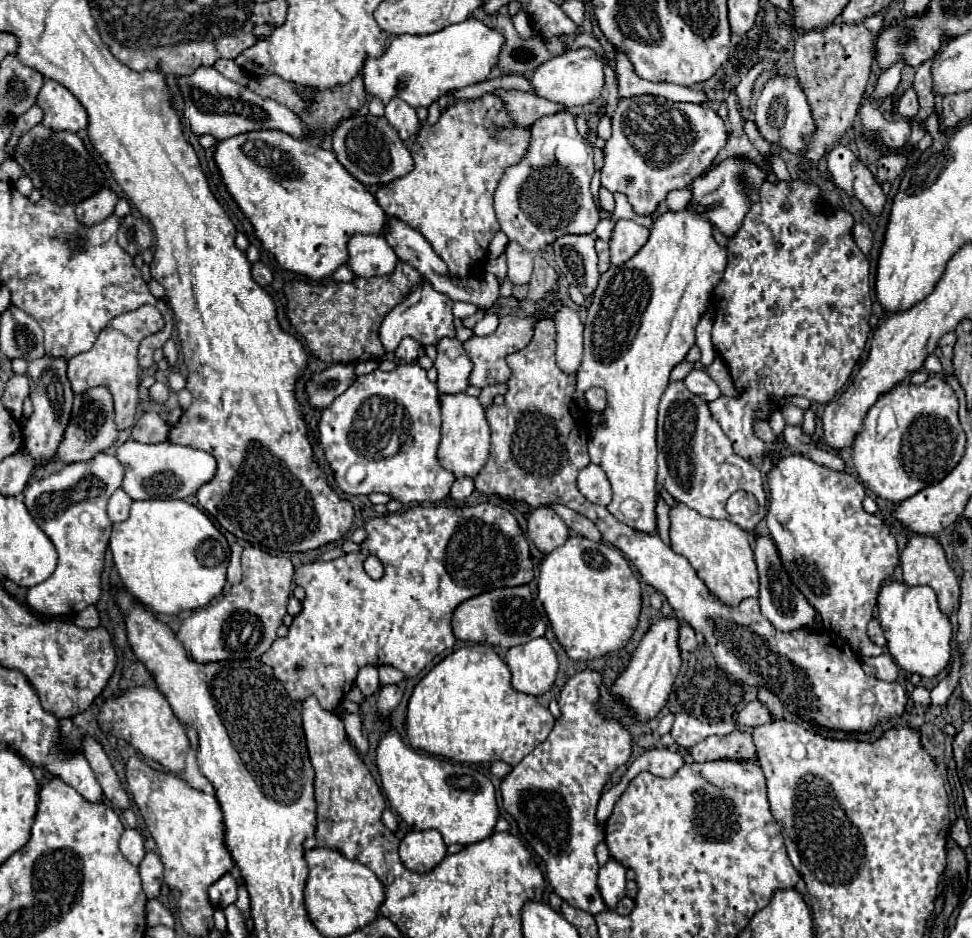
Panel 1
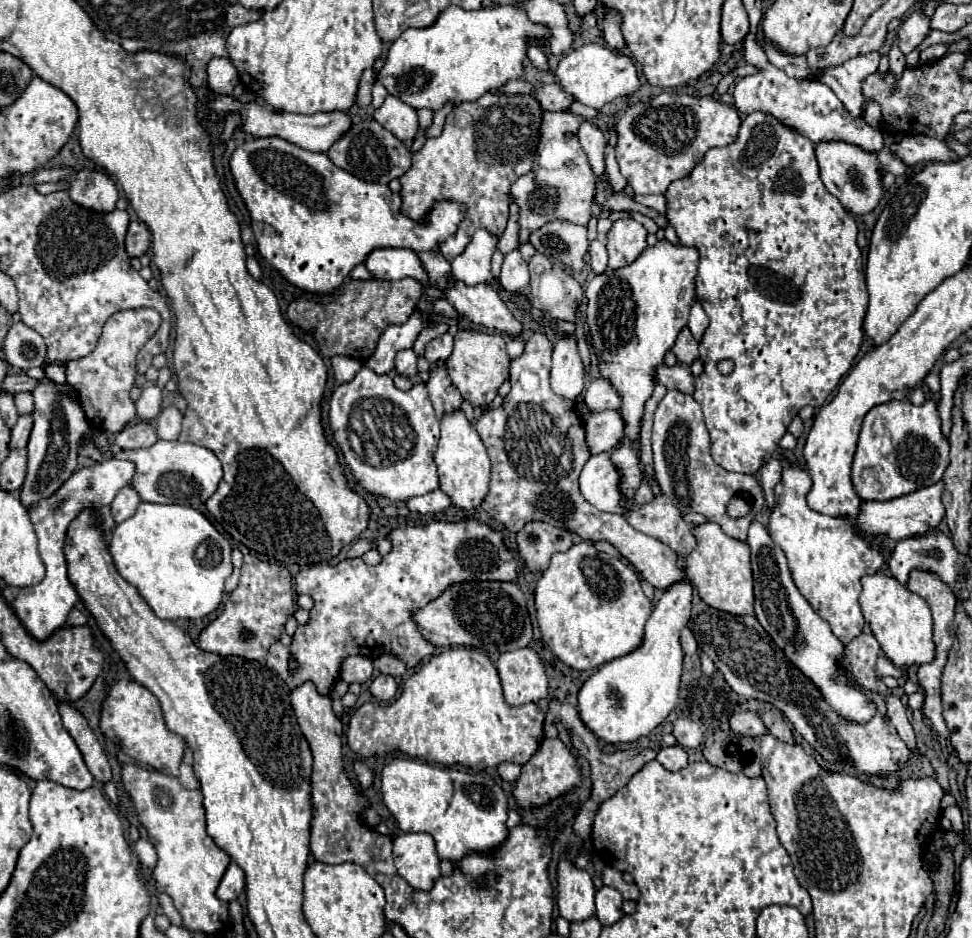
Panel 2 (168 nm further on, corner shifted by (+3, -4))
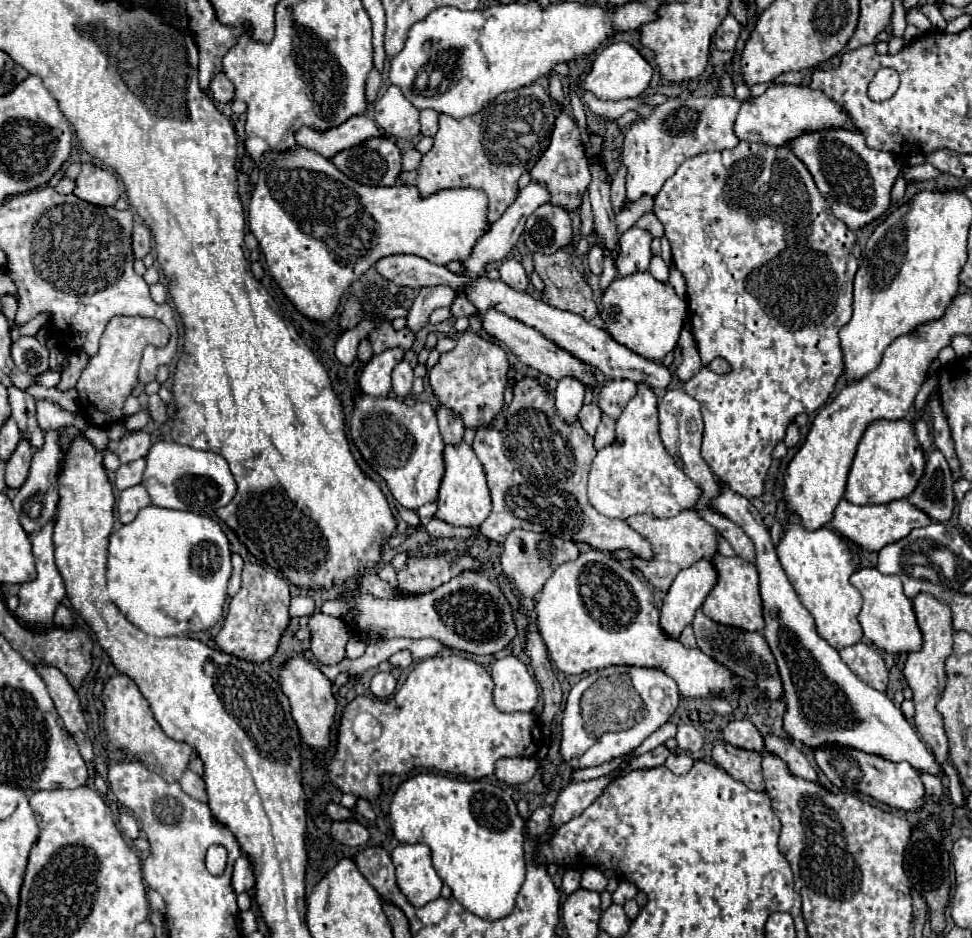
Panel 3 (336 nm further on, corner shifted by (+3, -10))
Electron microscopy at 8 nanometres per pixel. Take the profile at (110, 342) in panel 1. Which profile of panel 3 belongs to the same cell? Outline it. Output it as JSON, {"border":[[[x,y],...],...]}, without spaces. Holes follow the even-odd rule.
{"border":[[[115,316],[107,324],[101,340],[99,340],[99,352],[89,360],[89,364],[83,368],[81,378],[77,382],[77,394],[79,394],[79,412],[85,418],[91,418],[93,410],[99,410],[103,414],[101,426],[107,426],[111,422],[123,422],[123,404],[127,396],[137,386],[137,370],[141,364],[141,356],[145,346],[165,346],[169,340],[169,330],[165,324],[153,318],[143,316]]]}

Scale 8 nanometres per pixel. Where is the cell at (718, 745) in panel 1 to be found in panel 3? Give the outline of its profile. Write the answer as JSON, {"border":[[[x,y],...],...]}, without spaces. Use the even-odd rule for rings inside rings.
{"border":[[[719,742],[713,748],[713,760],[735,780],[743,782],[751,790],[765,790],[761,776],[761,754],[753,750],[737,748],[729,742]]]}

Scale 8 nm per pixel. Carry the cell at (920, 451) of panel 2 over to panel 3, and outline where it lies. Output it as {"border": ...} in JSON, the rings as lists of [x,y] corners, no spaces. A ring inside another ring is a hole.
{"border":[[[875,420],[867,426],[849,472],[845,498],[853,504],[889,504],[911,496],[927,466],[927,456],[909,420]]]}

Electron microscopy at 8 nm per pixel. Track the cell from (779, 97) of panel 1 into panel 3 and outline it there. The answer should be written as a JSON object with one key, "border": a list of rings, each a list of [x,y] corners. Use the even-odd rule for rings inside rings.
{"border":[[[739,142],[733,150],[715,150],[715,152],[705,152],[705,154],[687,158],[657,194],[653,212],[665,228],[665,236],[669,238],[671,250],[673,250],[673,262],[677,264],[677,268],[681,270],[685,278],[687,296],[689,296],[687,304],[689,304],[691,334],[695,338],[695,344],[703,362],[701,372],[693,376],[689,382],[685,382],[683,386],[683,390],[701,404],[701,412],[705,420],[701,456],[711,468],[711,472],[717,476],[717,480],[723,480],[723,484],[727,484],[729,488],[735,488],[735,492],[739,492],[741,496],[757,498],[763,492],[763,480],[773,460],[771,452],[779,442],[783,442],[787,426],[795,420],[797,414],[801,412],[811,414],[819,410],[827,402],[839,376],[843,374],[845,364],[843,364],[839,330],[853,316],[853,278],[859,268],[857,258],[853,256],[855,234],[831,212],[831,206],[827,204],[827,200],[823,200],[821,192],[817,190],[811,172],[791,152],[791,148],[787,146],[775,148],[771,144],[759,144],[759,142]],[[715,358],[725,358],[731,364],[731,372],[715,374],[713,370],[709,370],[709,362]]]}

